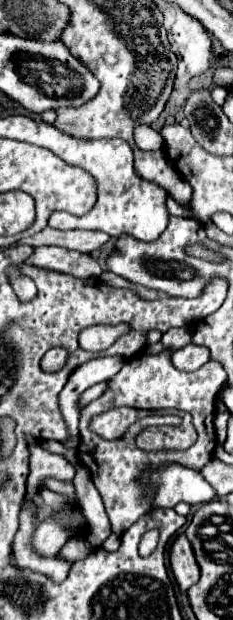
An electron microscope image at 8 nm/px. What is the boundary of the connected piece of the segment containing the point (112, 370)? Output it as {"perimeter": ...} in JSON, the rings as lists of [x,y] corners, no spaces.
{"perimeter":[[[97,357],[81,367],[77,367],[69,381],[65,383],[63,391],[59,393],[59,409],[63,411],[63,419],[70,433],[70,438],[63,443],[68,449],[77,449],[78,447],[78,425],[81,410],[77,407],[77,397],[83,393],[87,387],[111,379],[121,367],[125,359],[123,357]]]}

